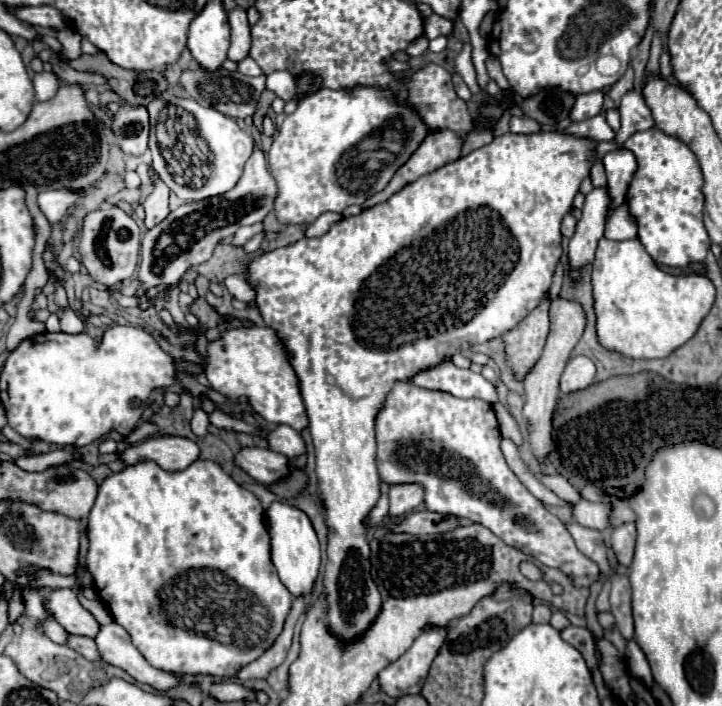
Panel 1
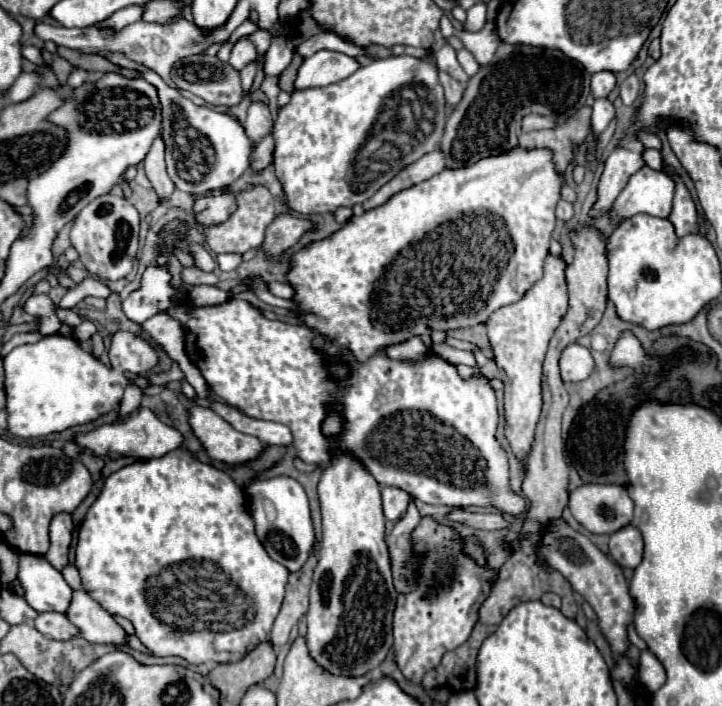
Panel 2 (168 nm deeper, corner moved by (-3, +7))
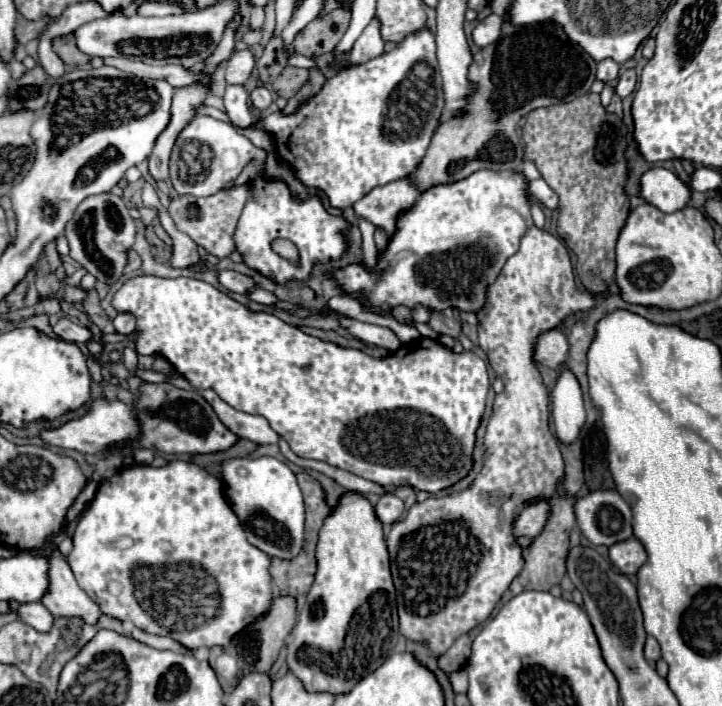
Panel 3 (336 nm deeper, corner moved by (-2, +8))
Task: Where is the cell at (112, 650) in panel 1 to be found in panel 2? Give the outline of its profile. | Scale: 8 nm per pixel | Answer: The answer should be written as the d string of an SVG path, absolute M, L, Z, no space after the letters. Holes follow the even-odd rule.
M74 590L74 598L66 616L74 626L80 628L82 638L88 642L112 644L116 648L128 646L128 632L84 590Z

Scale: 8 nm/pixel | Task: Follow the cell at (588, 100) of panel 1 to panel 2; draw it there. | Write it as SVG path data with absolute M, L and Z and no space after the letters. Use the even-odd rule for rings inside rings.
M598 72L592 76L592 96L598 100L598 98L608 98L610 90L614 88L616 84L616 76L612 72Z

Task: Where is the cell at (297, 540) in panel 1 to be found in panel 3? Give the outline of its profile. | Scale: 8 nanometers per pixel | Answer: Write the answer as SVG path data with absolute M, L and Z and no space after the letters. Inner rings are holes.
M237 457L221 463L221 479L229 505L245 529L247 541L269 557L297 557L303 547L305 511L295 473L275 457Z

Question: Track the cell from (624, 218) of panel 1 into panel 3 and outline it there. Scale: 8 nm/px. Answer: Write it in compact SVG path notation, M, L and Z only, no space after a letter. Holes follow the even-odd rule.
M655 167L641 177L641 195L663 213L675 213L689 203L691 189L673 171Z

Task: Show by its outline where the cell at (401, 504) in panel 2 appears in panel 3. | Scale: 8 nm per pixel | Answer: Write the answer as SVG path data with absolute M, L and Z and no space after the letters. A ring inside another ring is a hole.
M383 495L375 507L375 513L377 513L377 519L381 523L395 523L401 515L403 515L403 501L395 495Z

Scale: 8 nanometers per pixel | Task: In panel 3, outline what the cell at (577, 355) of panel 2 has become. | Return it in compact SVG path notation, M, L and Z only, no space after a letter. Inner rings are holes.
M549 329L541 333L541 337L537 337L537 345L533 349L533 359L537 363L551 369L559 369L567 361L567 355L569 355L569 343L561 331Z

